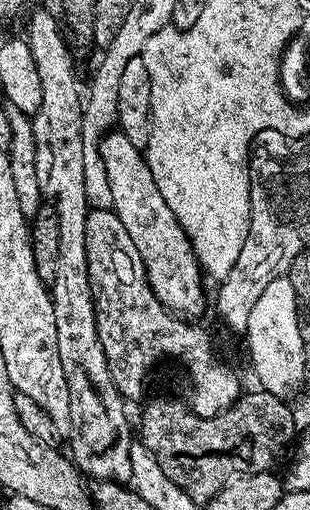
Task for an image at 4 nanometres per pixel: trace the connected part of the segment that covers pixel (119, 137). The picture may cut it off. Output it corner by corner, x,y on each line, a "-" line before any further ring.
110,132
101,140
101,155
103,164
107,167
107,180
111,184
111,200
113,201
111,209
117,213
119,220
123,220
123,228
131,232
131,240
135,240
135,248
139,248
139,256
143,256
147,278
155,296
178,318
200,319
197,317
205,310
205,286
201,283
203,269
197,260
192,243
189,242
188,234
179,224
175,212
167,208
167,200
163,200
163,192
159,192
151,176
151,168
145,162
143,151
135,148
135,144
131,144
131,140
127,140
125,134

